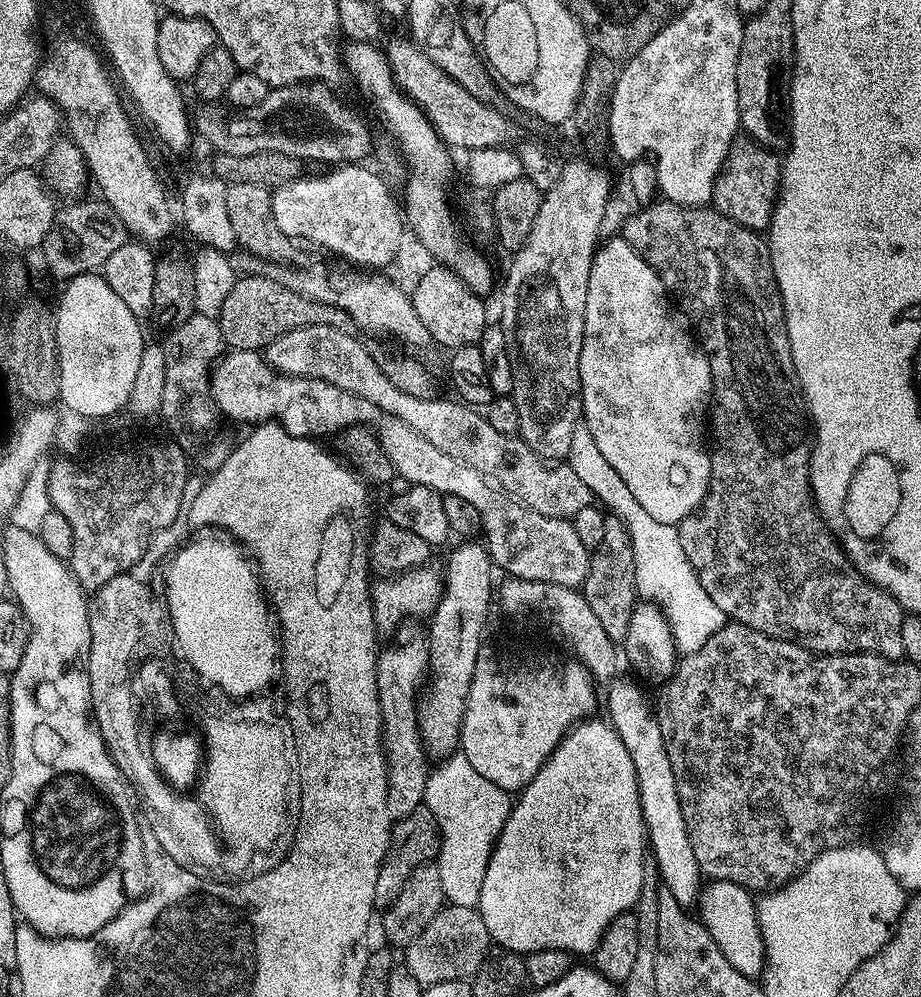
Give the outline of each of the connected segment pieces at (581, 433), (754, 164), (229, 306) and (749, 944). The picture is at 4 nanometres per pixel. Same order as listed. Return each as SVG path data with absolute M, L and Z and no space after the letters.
M583 422L577 424L574 438L570 438L566 462L574 470L574 474L582 478L593 497L628 531L634 550L637 593L663 612L672 628L677 653L687 654L702 650L710 637L724 627L726 617L722 610L718 610L718 606L714 606L714 598L710 598L710 594L702 590L702 582L698 582L698 574L694 566L690 566L690 558L686 558L686 550L682 550L679 527L658 522L650 518L646 510L642 510L638 498L630 494L630 486L626 486L622 478L618 478L618 470L614 470L614 466L610 466L610 462L602 458L602 450L598 450L590 430Z
M747 138L733 140L728 157L724 160L722 170L717 174L714 182L711 207L726 218L750 230L763 233L772 220L772 210L776 206L781 167L781 157L762 147L761 144L756 144Z
M267 274L241 275L226 294L218 317L220 333L225 345L238 352L264 350L274 338L295 328L311 324L329 324L332 328L344 328L350 317L340 308L306 298L278 281L271 280Z
M708 880L700 889L698 897L698 919L706 926L710 938L718 942L718 950L726 957L726 962L753 978L763 973L765 966L764 939L760 929L760 919L756 913L756 900L753 893L729 880Z

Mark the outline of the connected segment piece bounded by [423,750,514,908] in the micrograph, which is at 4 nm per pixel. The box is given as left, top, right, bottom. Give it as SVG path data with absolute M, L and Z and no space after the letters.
M457 750L429 771L423 807L434 814L440 831L440 853L435 858L438 878L442 878L444 899L449 905L476 908L482 894L482 878L490 862L492 847L510 814L513 797L494 782L482 778Z

